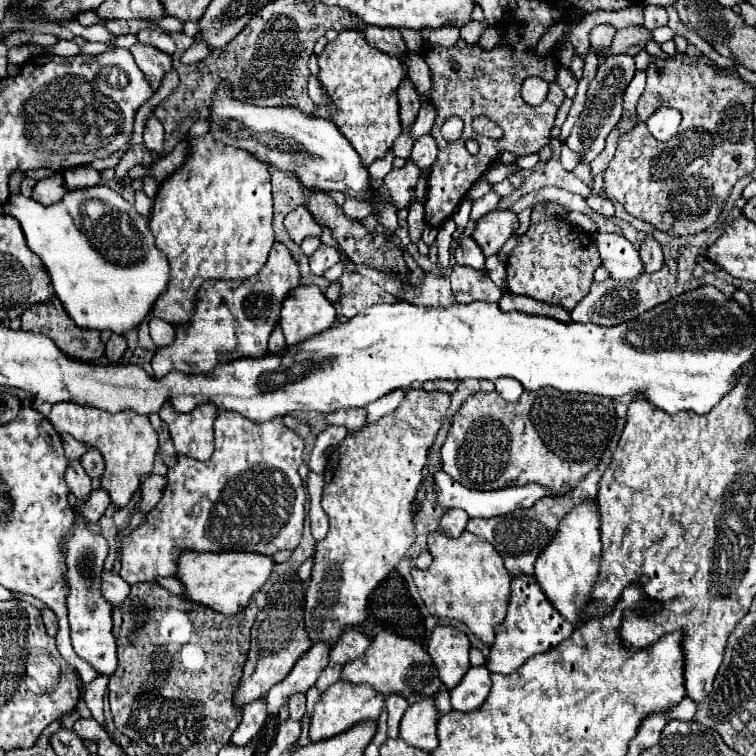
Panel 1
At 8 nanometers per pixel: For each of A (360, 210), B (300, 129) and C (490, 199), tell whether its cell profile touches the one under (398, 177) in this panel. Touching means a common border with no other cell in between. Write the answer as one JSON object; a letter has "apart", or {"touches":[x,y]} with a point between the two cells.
{"A":"apart","B":{"touches":[385,191]},"C":"apart"}

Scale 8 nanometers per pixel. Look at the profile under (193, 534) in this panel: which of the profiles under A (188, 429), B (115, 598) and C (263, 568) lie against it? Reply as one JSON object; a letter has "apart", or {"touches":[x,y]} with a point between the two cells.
{"A":{"touches":[214,444]},"B":{"touches":[124,579]},"C":{"touches":[217,552]}}

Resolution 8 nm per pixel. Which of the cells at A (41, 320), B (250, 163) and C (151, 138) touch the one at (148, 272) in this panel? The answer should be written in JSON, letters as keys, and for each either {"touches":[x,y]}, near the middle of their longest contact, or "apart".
{"A":{"touches":[71,317]},"B":{"touches":[165,259]},"C":"apart"}

